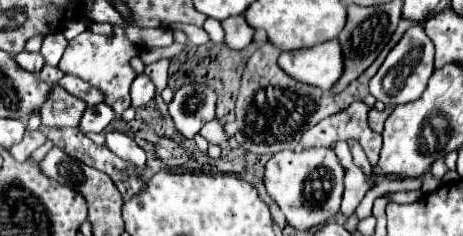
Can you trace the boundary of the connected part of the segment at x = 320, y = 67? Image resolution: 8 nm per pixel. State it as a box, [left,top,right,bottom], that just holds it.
[280,39,344,89]

